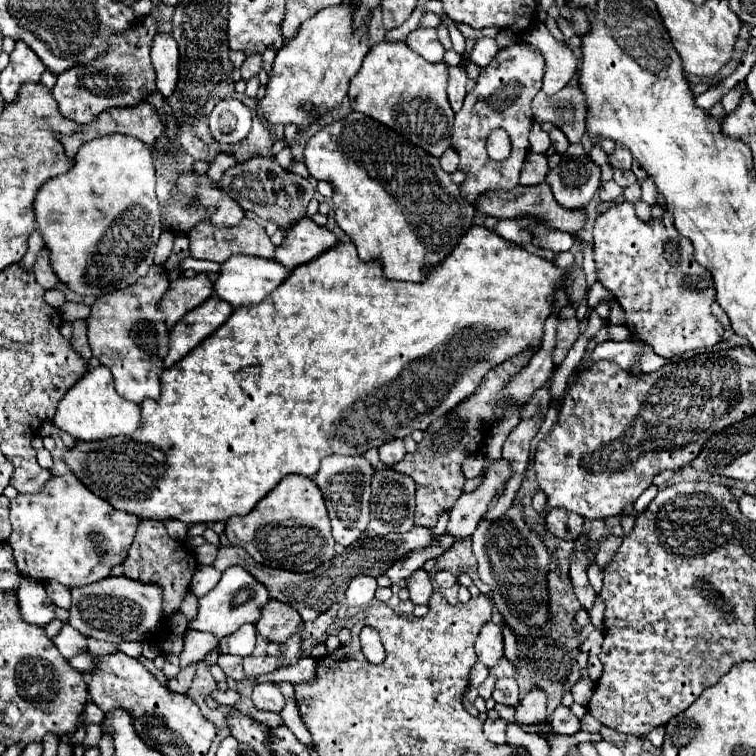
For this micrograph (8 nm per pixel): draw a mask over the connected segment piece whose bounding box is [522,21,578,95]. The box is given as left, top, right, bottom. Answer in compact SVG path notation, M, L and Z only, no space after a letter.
M538 21L538 27L526 31L522 39L534 47L538 47L546 59L546 73L542 79L542 91L546 95L558 93L565 87L578 71L578 59L566 47L564 41L552 37L544 23Z

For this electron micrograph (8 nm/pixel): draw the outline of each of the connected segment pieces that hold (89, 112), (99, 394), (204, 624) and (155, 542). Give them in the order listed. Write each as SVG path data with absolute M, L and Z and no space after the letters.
M154 15L136 19L128 31L110 35L108 51L104 55L92 59L86 65L74 65L66 73L60 73L52 89L60 113L76 123L90 123L102 111L114 107L136 107L144 103L146 97L156 91L156 73L150 63L150 47L158 33L160 19Z
M100 365L90 369L78 383L74 383L74 389L70 389L70 393L66 393L66 397L60 401L52 421L58 429L80 441L100 441L114 435L130 435L132 429L138 429L140 405L122 399L114 389L110 369Z
M230 567L224 571L220 583L206 593L204 597L198 599L198 615L188 621L188 629L194 631L204 631L204 633L212 633L218 641L226 635L232 635L240 625L244 623L256 623L262 611L262 605L266 605L268 601L268 593L266 587L258 581L254 581L254 577L250 577L246 573L246 569L242 567Z
M140 521L138 533L124 561L124 575L142 583L156 583L164 587L164 617L170 617L180 607L190 589L190 579L196 567L198 563L194 553L188 551L182 541L170 539L162 521Z

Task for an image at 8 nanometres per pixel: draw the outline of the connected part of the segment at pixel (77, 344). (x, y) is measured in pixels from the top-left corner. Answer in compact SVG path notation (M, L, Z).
M74 321L74 335L72 335L70 343L72 343L72 347L74 347L86 361L92 357L90 347L88 347L88 337L86 337L86 325L84 325L84 321Z

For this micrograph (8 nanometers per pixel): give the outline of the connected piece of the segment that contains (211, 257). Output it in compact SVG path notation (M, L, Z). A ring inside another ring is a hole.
M244 217L242 225L236 225L236 229L214 229L214 225L210 225L208 221L202 221L198 227L194 227L190 231L188 237L190 237L190 255L194 259L208 259L208 261L218 261L218 263L224 263L226 259L230 259L232 255L238 255L238 253L272 259L274 249L276 249L272 245L270 237L266 235L266 231L248 217Z

